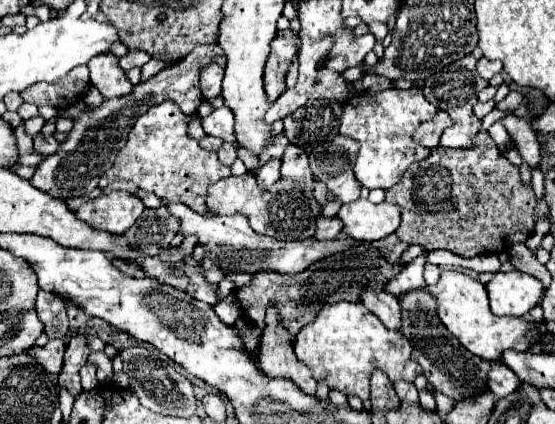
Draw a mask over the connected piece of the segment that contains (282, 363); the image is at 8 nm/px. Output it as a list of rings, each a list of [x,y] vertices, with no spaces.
[[[275,307],[267,309],[265,329],[259,345],[259,365],[267,375],[289,377],[303,387],[305,393],[315,395],[317,381],[313,379],[311,369],[307,369],[307,365],[295,357],[291,335],[279,321],[279,311]]]

